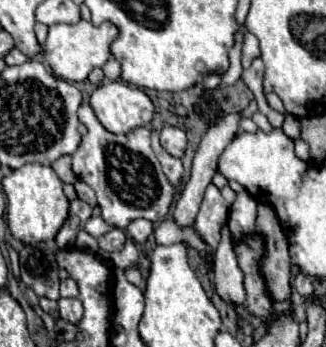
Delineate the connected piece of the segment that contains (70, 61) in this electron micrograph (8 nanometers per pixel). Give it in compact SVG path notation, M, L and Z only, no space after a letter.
M87 20L77 24L55 24L49 28L49 36L45 42L45 58L53 72L67 82L83 82L87 80L93 68L101 68L111 56L111 42L119 36L119 30L111 22L103 22L101 26L93 26Z

